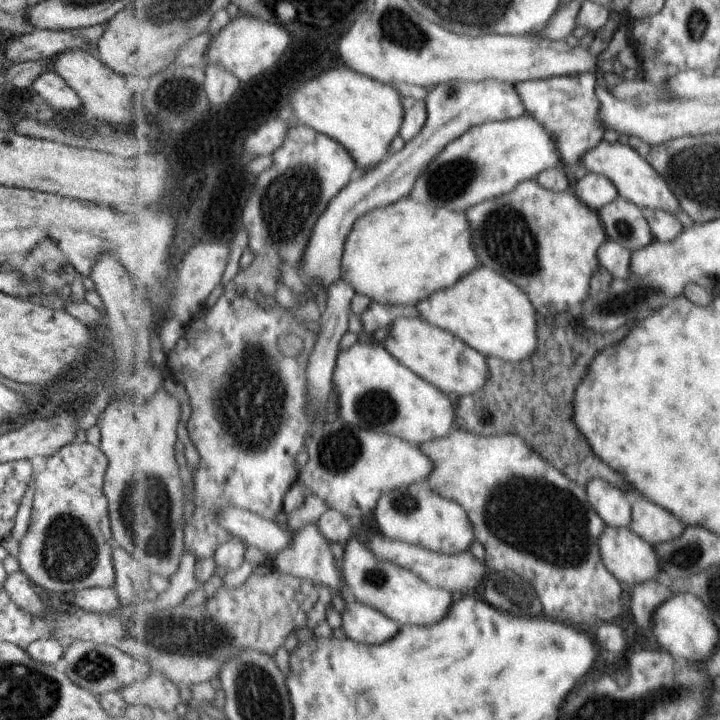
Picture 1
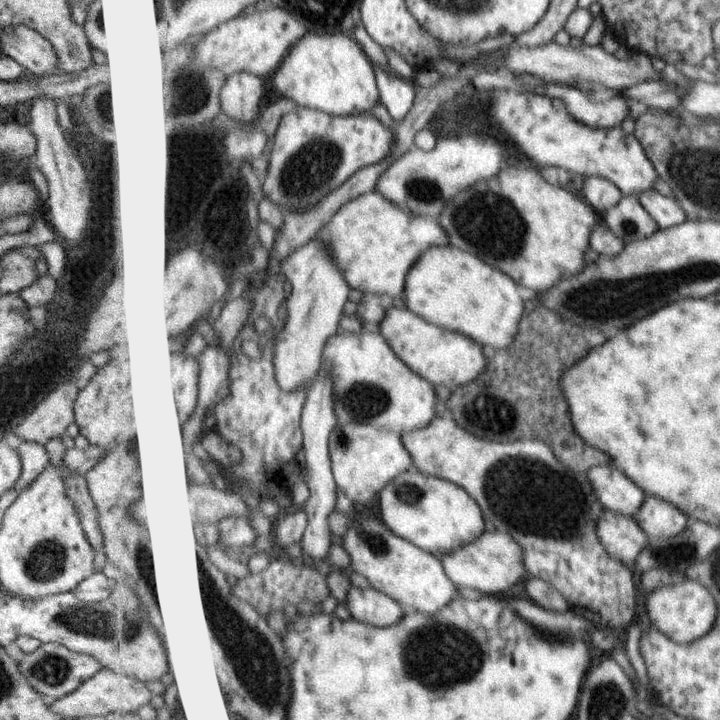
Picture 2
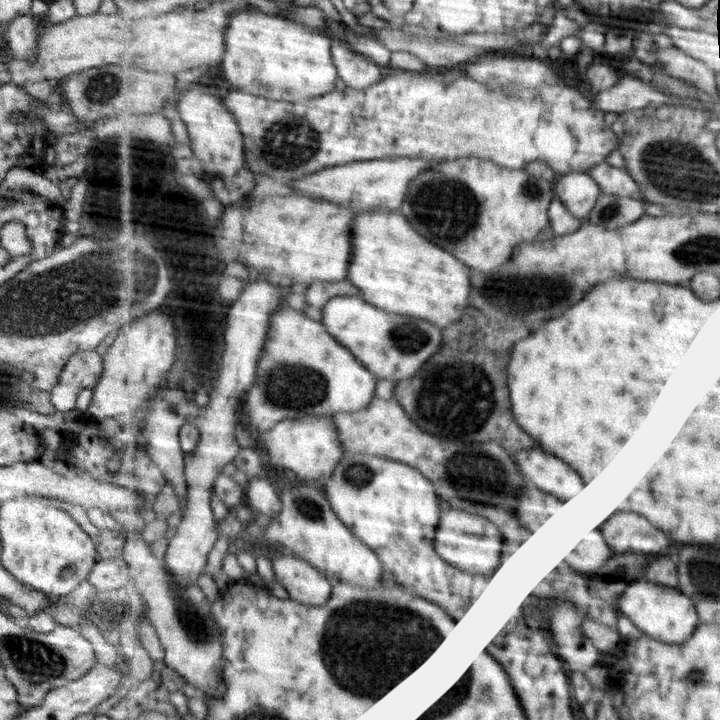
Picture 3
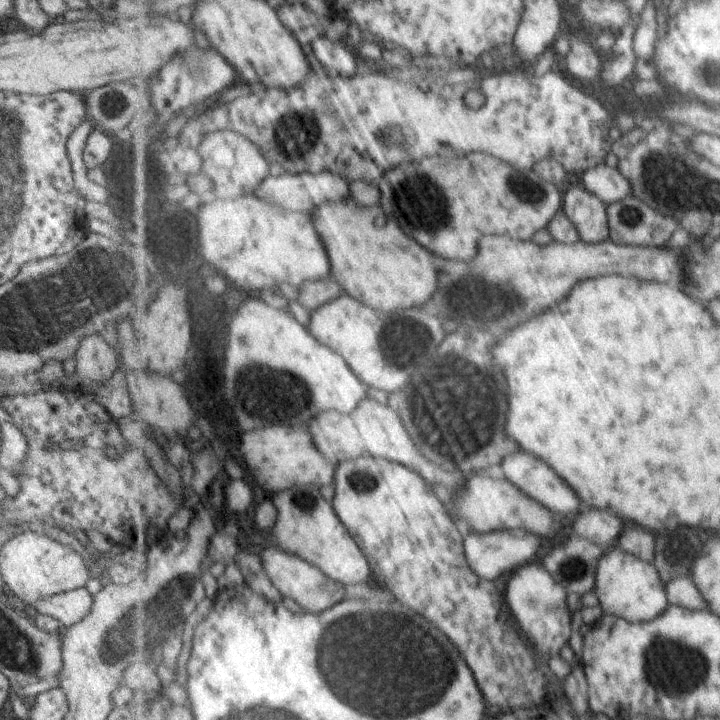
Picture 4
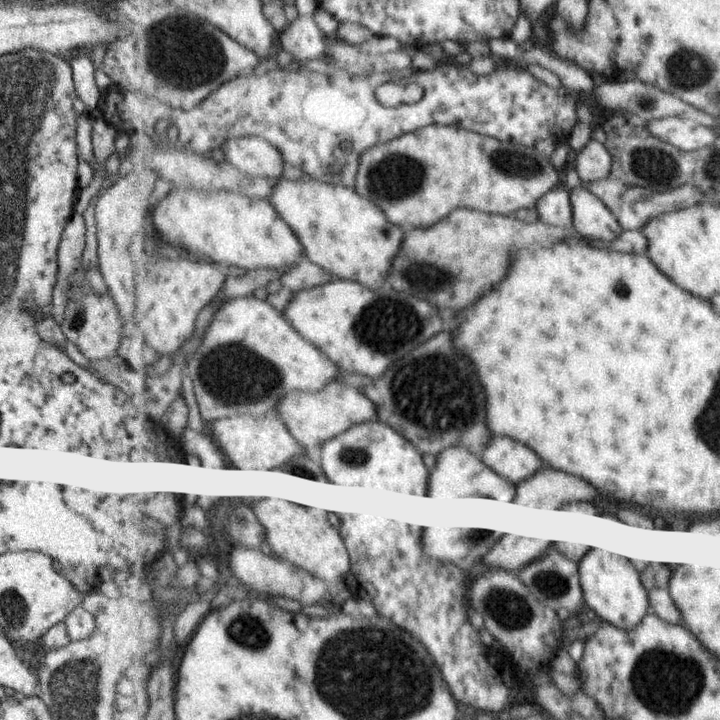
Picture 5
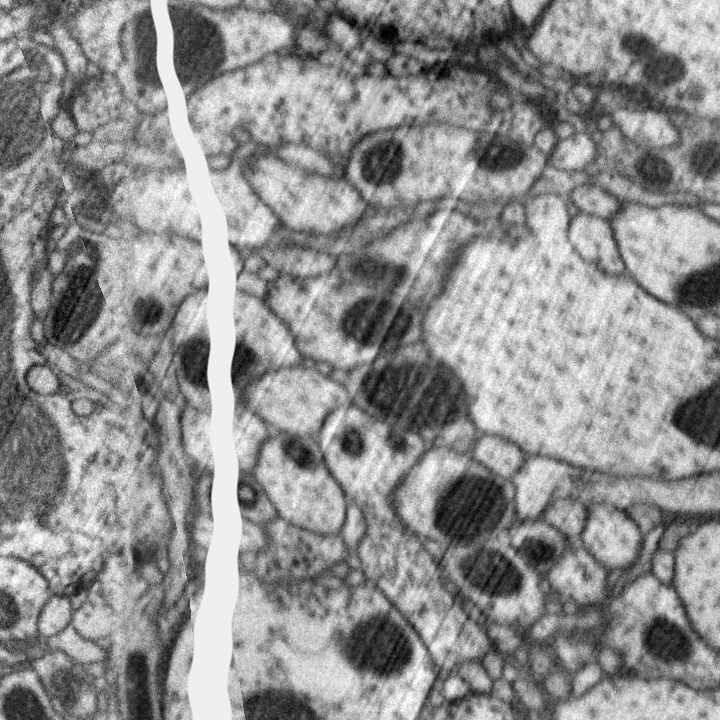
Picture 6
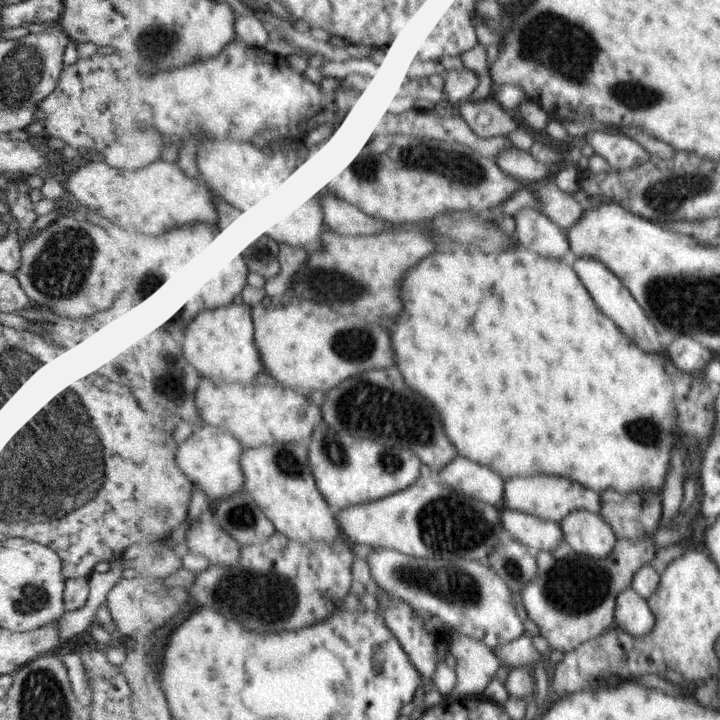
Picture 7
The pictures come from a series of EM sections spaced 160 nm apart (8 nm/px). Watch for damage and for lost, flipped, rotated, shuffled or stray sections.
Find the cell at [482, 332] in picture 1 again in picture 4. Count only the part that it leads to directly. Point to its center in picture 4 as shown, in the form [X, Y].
[374, 259]

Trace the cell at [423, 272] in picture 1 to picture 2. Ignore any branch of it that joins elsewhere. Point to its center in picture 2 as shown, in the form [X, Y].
[375, 243]

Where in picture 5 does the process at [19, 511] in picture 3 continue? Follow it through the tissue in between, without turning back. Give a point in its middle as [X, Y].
[27, 597]

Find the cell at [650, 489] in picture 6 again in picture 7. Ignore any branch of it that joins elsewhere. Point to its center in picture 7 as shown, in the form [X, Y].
[553, 499]

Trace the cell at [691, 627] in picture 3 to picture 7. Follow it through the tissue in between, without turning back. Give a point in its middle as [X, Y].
[585, 531]

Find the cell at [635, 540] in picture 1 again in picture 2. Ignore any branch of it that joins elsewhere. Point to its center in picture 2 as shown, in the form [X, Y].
[626, 539]

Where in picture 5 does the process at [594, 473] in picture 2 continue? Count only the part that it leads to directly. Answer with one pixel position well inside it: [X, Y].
[511, 460]

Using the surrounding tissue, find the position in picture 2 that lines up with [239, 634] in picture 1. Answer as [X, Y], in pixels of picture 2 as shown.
[259, 631]

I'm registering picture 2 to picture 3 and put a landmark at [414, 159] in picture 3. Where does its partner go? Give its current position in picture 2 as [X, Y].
[426, 162]

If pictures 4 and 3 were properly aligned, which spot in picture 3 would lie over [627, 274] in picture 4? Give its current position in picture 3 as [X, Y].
[612, 260]

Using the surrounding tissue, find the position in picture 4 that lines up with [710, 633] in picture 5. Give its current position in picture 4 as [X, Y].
[712, 616]

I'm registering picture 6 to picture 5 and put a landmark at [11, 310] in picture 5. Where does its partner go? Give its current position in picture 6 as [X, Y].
[7, 329]

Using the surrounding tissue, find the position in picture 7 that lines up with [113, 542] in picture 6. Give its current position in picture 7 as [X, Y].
[129, 532]

